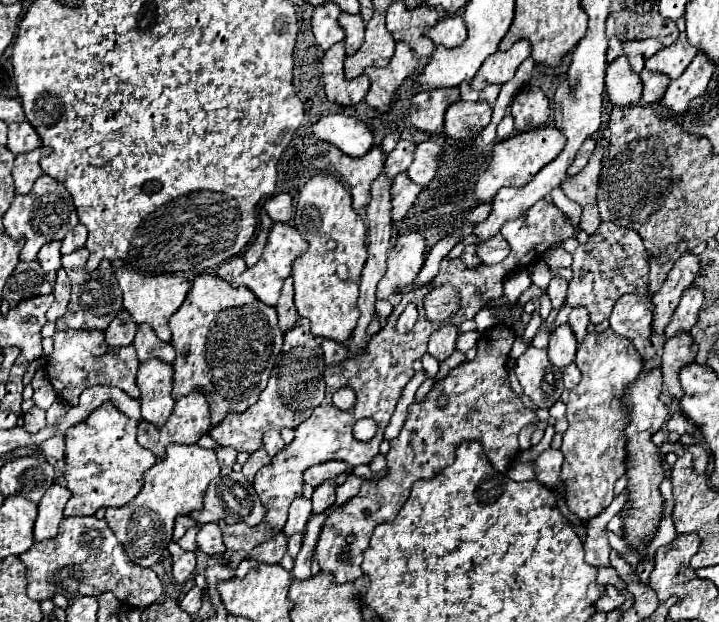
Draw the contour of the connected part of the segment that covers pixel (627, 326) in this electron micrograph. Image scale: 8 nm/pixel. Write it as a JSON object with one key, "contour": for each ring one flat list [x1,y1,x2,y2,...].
{"contour":[[623,295,615,307,613,313,609,317,611,329,617,335,627,337,637,351,643,355,645,359,645,369,659,369,661,367,661,355,653,349,649,337,651,337,651,321,653,321,653,313,651,313,651,299,647,295]]}

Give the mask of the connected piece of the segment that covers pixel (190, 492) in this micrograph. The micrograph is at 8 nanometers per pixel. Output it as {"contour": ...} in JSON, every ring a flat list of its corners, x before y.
{"contour":[[173,443,167,447,167,457,157,461,155,467,143,475,143,487,139,495,125,507,107,509,105,519,115,537,125,547,131,563,139,567,153,567,163,557,163,551,173,539,175,519,203,507,205,491,219,471,221,467,217,463,215,451,203,449,199,445]]}

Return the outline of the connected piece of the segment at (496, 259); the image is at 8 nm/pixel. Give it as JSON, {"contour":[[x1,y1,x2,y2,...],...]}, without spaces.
{"contour":[[497,233,477,245,477,255,483,265,497,265,509,255,509,243,503,239,501,233]]}

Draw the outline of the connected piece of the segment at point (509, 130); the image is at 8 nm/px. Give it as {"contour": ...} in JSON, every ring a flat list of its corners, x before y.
{"contour":[[505,115,505,117,501,119,501,123,497,125,497,141,503,141,503,139,511,137,513,133,515,133,515,129,513,129,513,119,511,119,511,115]]}

